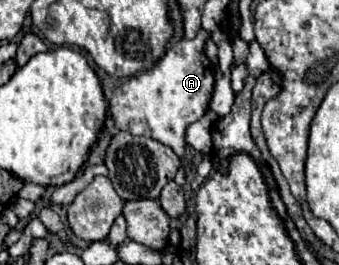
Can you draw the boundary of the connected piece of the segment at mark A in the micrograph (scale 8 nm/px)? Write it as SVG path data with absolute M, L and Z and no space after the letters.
M200 27L200 31L196 33L194 39L182 39L182 41L174 43L150 71L144 71L144 73L124 81L122 85L118 85L112 91L112 97L110 97L112 115L110 115L110 111L106 113L104 129L100 131L98 141L90 149L88 159L84 161L80 171L84 171L90 165L104 163L106 149L112 139L110 129L116 123L116 129L120 129L120 131L128 131L132 135L146 135L146 137L152 137L152 139L168 145L182 161L174 181L180 187L186 183L186 171L184 171L186 129L188 129L188 125L192 125L206 113L206 107L210 103L212 89L214 89L214 65L204 53L204 43L208 41L208 37L210 37L210 33Z

